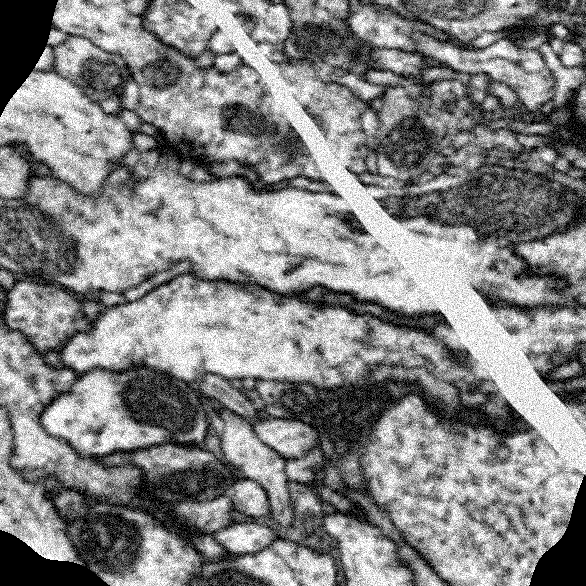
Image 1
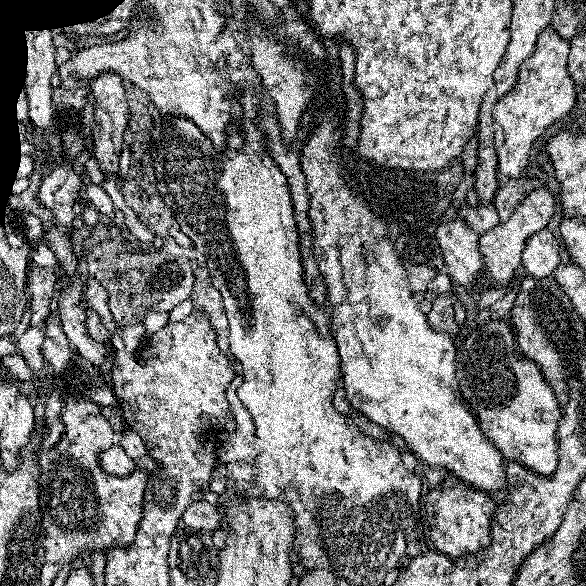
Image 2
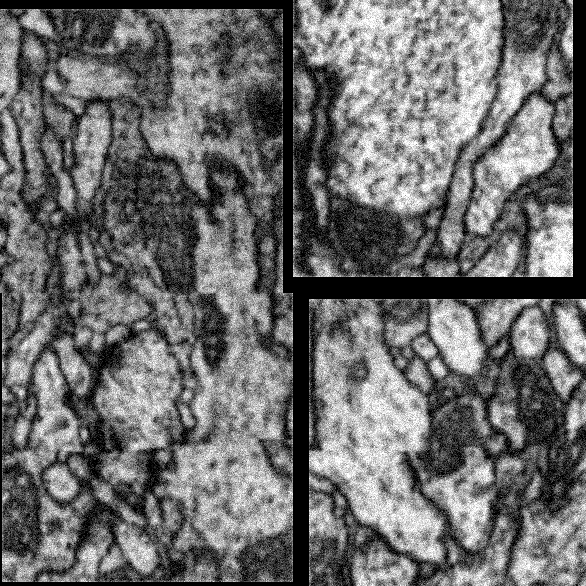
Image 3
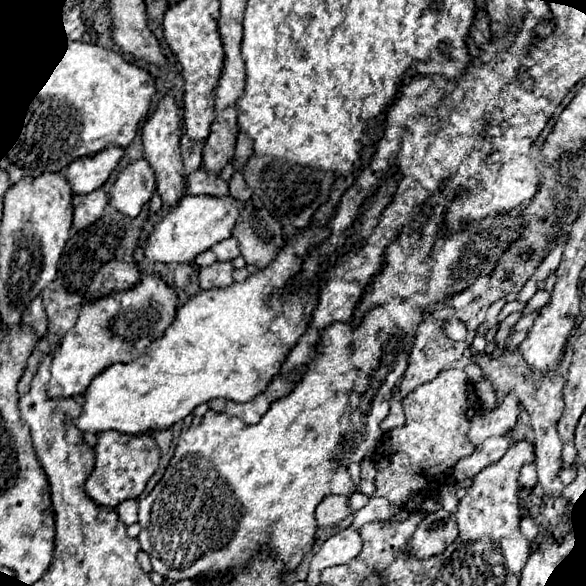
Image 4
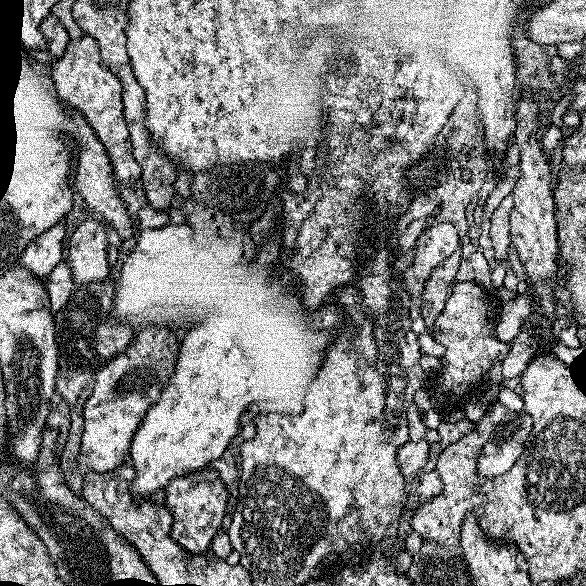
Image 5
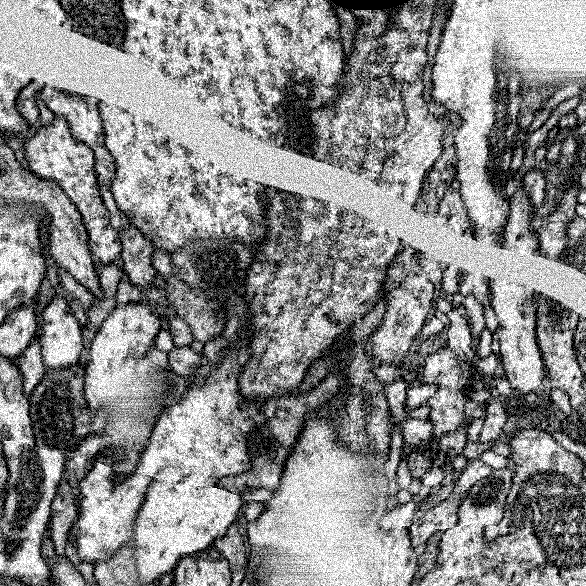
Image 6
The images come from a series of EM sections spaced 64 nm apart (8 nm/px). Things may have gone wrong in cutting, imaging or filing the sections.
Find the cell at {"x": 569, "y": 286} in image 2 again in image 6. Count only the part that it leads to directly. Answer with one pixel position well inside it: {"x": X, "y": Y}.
{"x": 30, "y": 363}

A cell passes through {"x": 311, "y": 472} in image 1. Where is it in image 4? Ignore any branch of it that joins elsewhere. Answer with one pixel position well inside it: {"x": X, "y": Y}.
{"x": 202, "y": 182}

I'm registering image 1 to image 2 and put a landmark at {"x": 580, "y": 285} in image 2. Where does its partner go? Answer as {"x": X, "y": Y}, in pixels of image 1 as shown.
{"x": 199, "y": 519}

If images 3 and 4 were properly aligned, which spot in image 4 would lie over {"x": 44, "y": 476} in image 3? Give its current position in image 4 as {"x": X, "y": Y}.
{"x": 453, "y": 536}

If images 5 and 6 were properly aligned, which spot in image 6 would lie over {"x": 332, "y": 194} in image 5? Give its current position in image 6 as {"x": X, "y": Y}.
{"x": 307, "y": 259}

